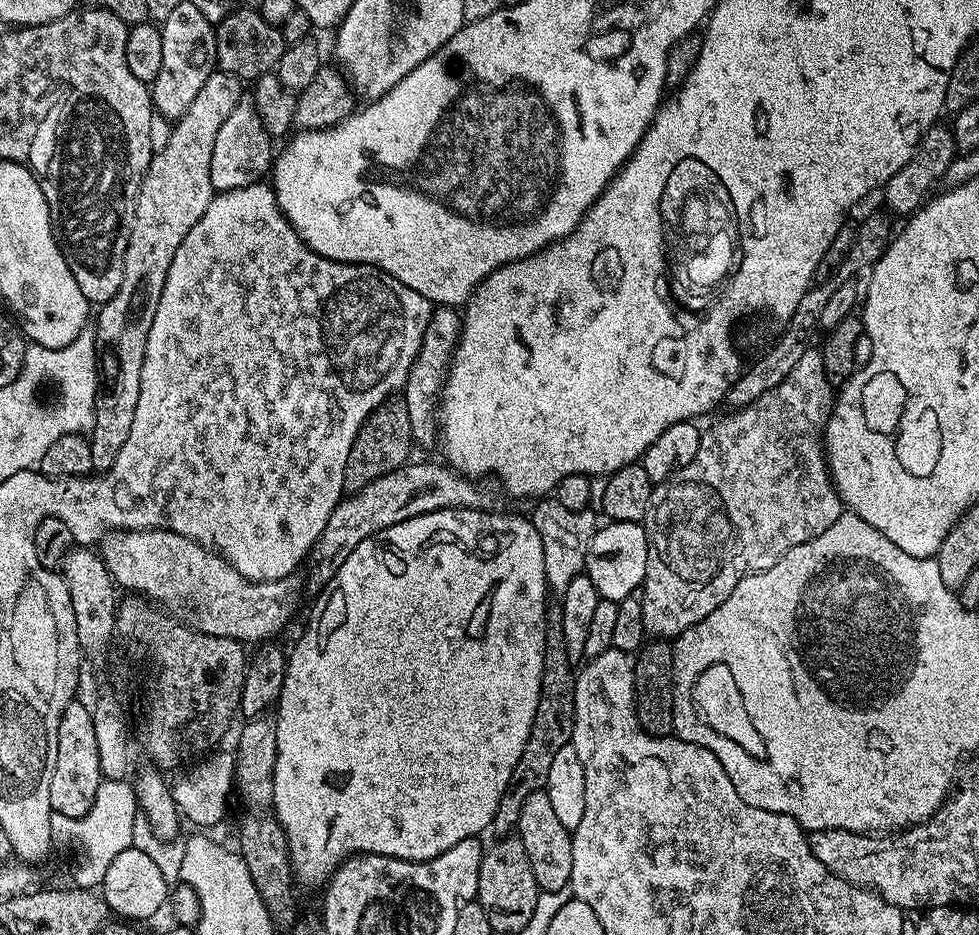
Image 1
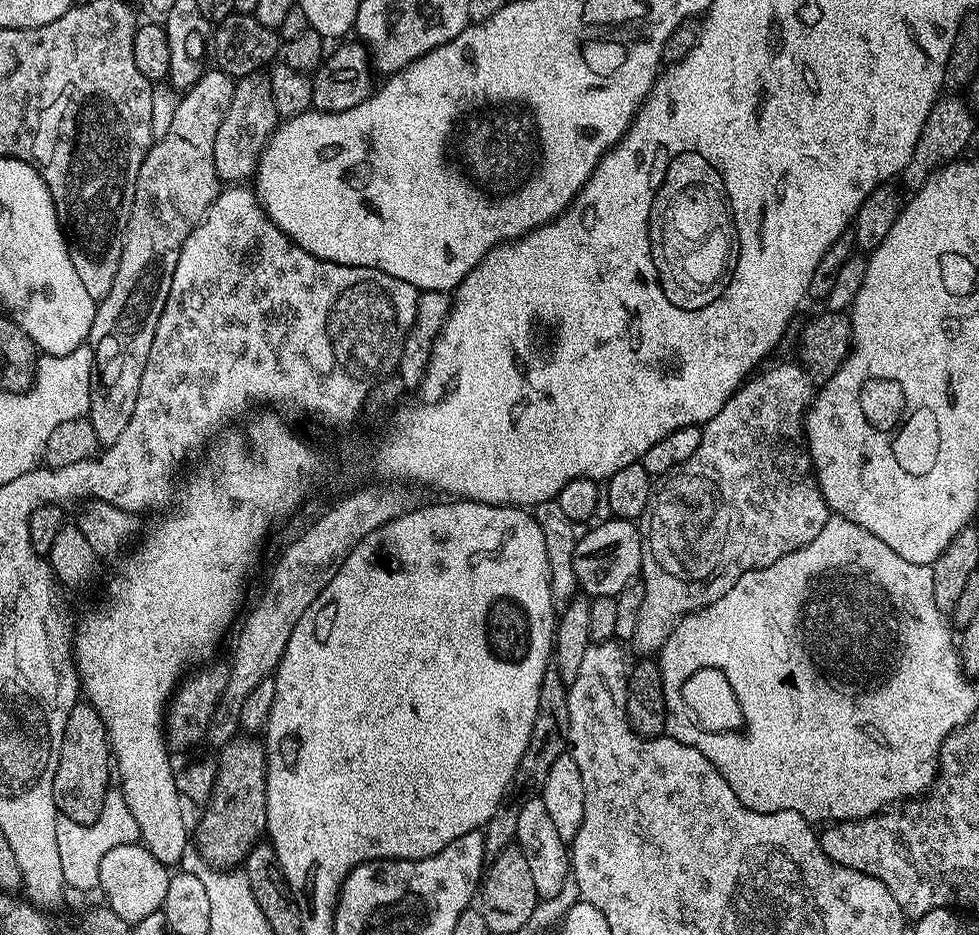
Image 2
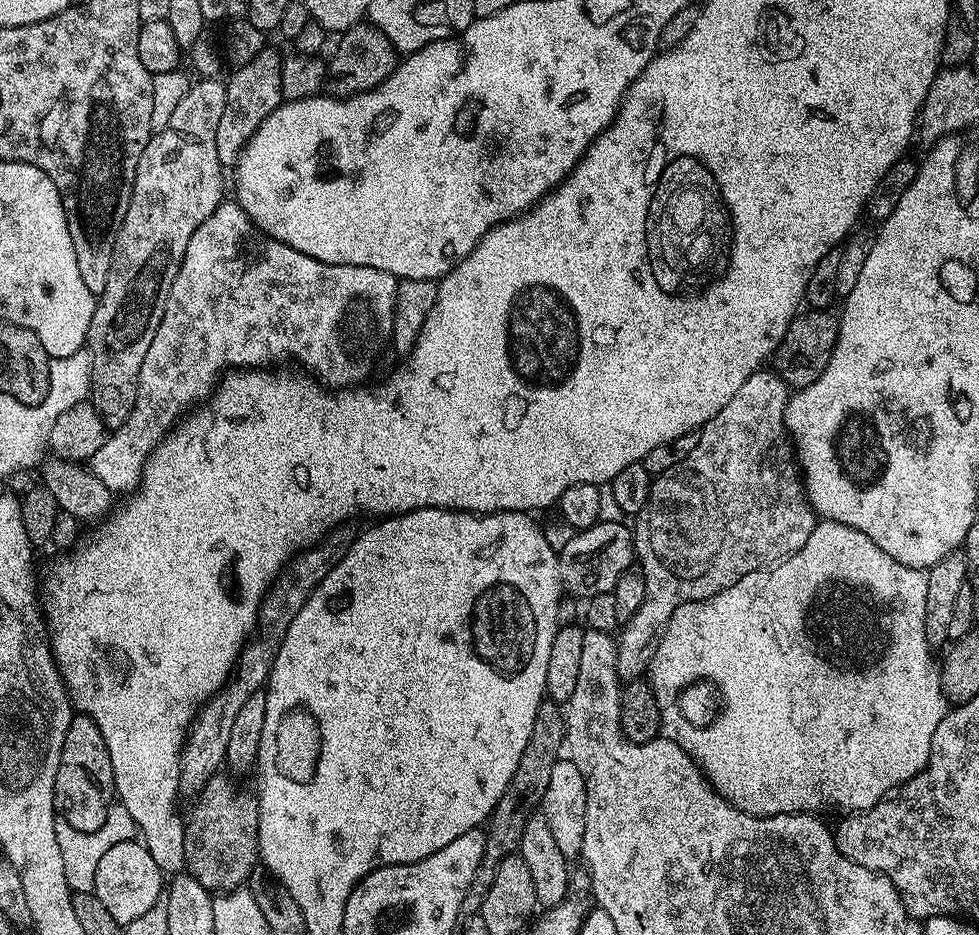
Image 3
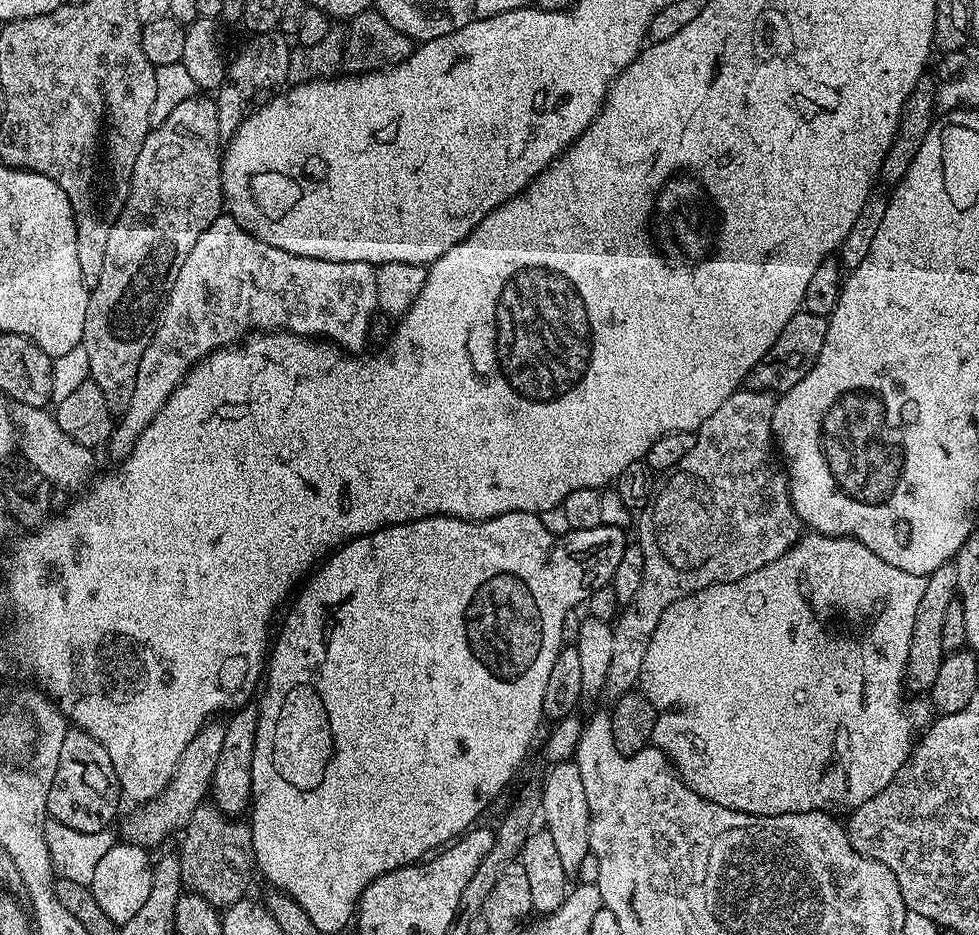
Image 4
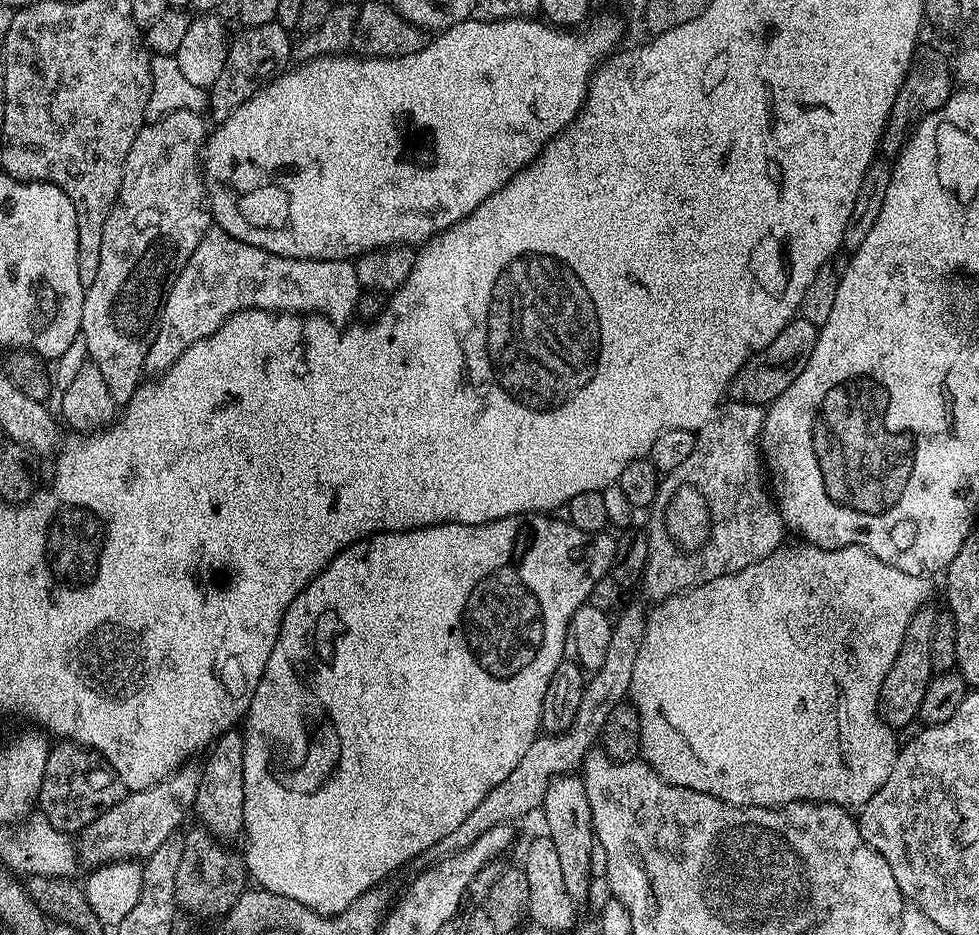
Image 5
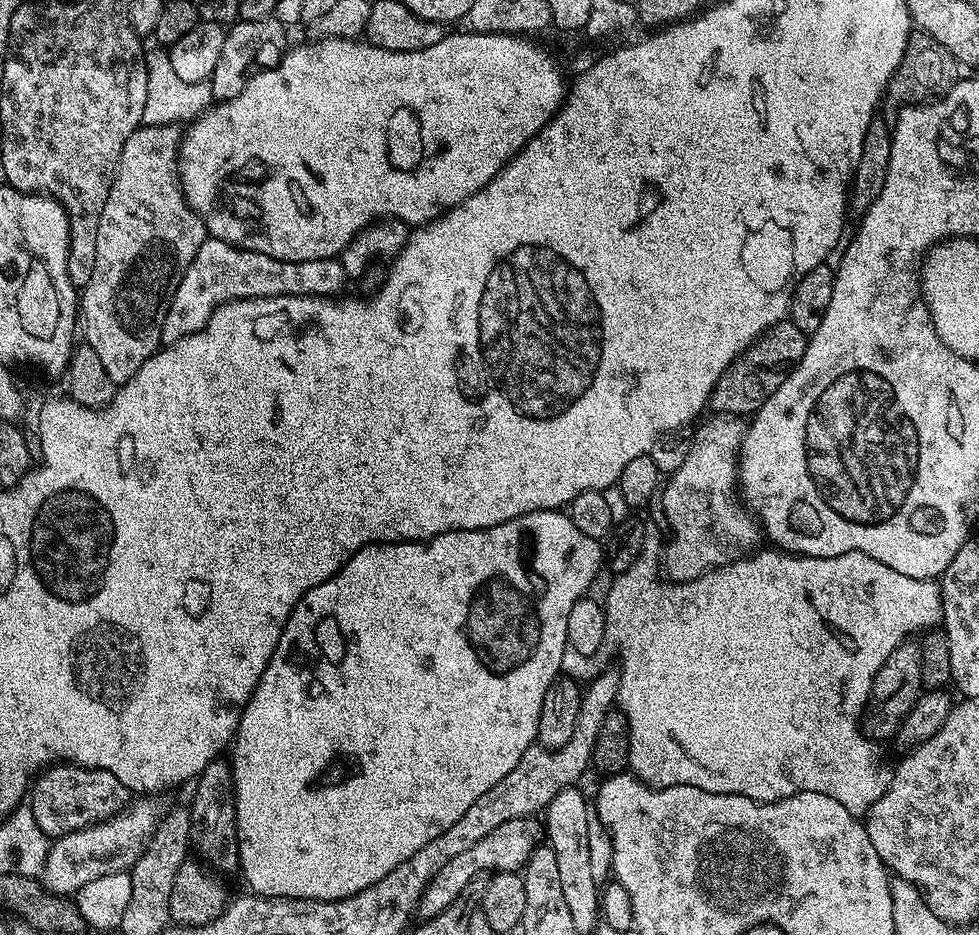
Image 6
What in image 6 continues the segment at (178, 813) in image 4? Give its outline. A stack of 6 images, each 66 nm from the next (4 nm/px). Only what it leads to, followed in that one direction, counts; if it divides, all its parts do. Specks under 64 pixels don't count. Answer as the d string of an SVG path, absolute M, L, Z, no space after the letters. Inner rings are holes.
M144 794L133 799L128 807L105 820L103 824L92 824L89 828L80 828L77 832L55 837L44 863L44 887L59 896L72 898L82 890L82 886L94 882L94 878L102 878L102 874L128 872L144 853L145 846L156 833L156 827L164 819L165 811L166 805L160 798Z

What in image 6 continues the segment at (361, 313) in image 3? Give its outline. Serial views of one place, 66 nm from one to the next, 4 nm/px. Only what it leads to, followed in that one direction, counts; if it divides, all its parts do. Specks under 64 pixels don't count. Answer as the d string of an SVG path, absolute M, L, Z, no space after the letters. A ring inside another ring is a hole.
M207 239L202 242L194 262L186 270L178 290L170 302L166 322L162 326L161 341L165 345L186 338L206 322L223 304L231 300L266 298L267 296L330 296L335 297L346 285L346 277L339 259L315 260L314 262L282 262L270 258L270 254L258 254L230 246L230 242Z

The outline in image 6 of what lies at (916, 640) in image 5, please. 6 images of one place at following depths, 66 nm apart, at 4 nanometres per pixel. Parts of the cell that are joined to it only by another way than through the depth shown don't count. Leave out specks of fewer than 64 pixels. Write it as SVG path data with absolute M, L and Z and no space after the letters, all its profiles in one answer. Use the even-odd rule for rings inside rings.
M905 639L886 658L886 662L872 678L872 692L868 695L868 704L864 708L862 728L873 741L892 740L897 730L906 722L906 716L919 702L925 691L922 682L922 654L915 639Z

